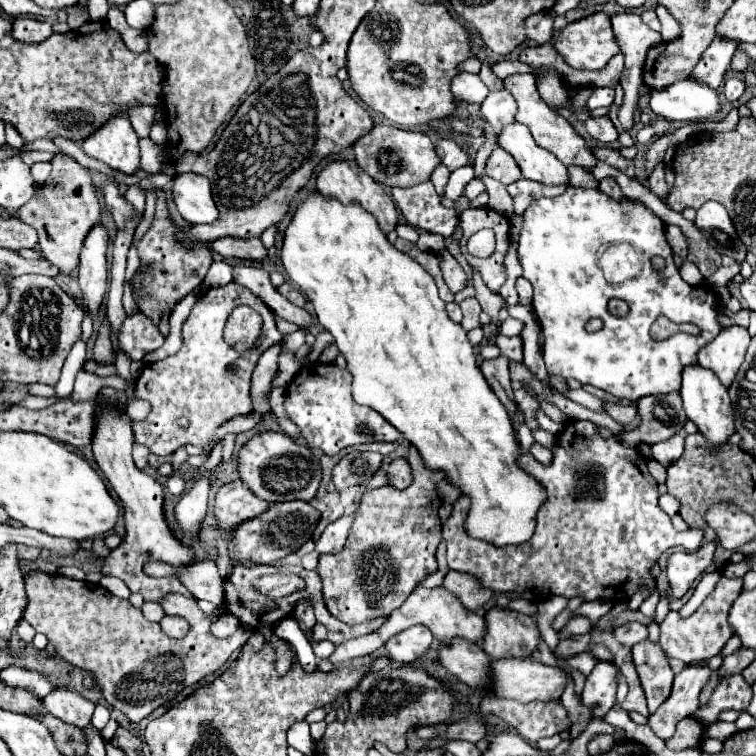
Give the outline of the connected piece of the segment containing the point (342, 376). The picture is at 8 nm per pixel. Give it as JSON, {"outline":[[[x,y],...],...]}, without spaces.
{"outline":[[[308,363],[304,365],[286,389],[286,413],[300,429],[310,449],[320,449],[324,455],[336,455],[344,447],[374,443],[374,441],[398,441],[400,431],[394,431],[386,419],[382,419],[374,409],[356,405],[352,399],[352,375],[348,369],[338,369],[332,365]]]}

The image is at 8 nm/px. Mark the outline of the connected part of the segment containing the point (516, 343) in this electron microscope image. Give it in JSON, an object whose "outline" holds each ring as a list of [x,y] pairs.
{"outline":[[[498,335],[496,337],[496,345],[500,347],[502,355],[510,363],[522,361],[522,339],[520,337],[504,337],[504,335]]]}

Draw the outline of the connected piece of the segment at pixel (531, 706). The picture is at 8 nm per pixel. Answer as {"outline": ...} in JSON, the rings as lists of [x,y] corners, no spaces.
{"outline":[[[484,697],[480,705],[480,715],[496,715],[507,723],[515,723],[515,728],[531,744],[540,737],[550,737],[564,729],[570,729],[568,715],[560,701],[550,703],[518,703],[504,701],[500,697]]]}

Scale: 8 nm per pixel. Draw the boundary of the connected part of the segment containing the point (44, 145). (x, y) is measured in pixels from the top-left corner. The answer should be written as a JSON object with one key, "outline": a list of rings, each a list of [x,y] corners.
{"outline":[[[36,139],[32,143],[26,143],[22,151],[32,151],[32,149],[40,149],[40,151],[50,151],[52,155],[68,155],[62,149],[58,149],[50,139]]]}

